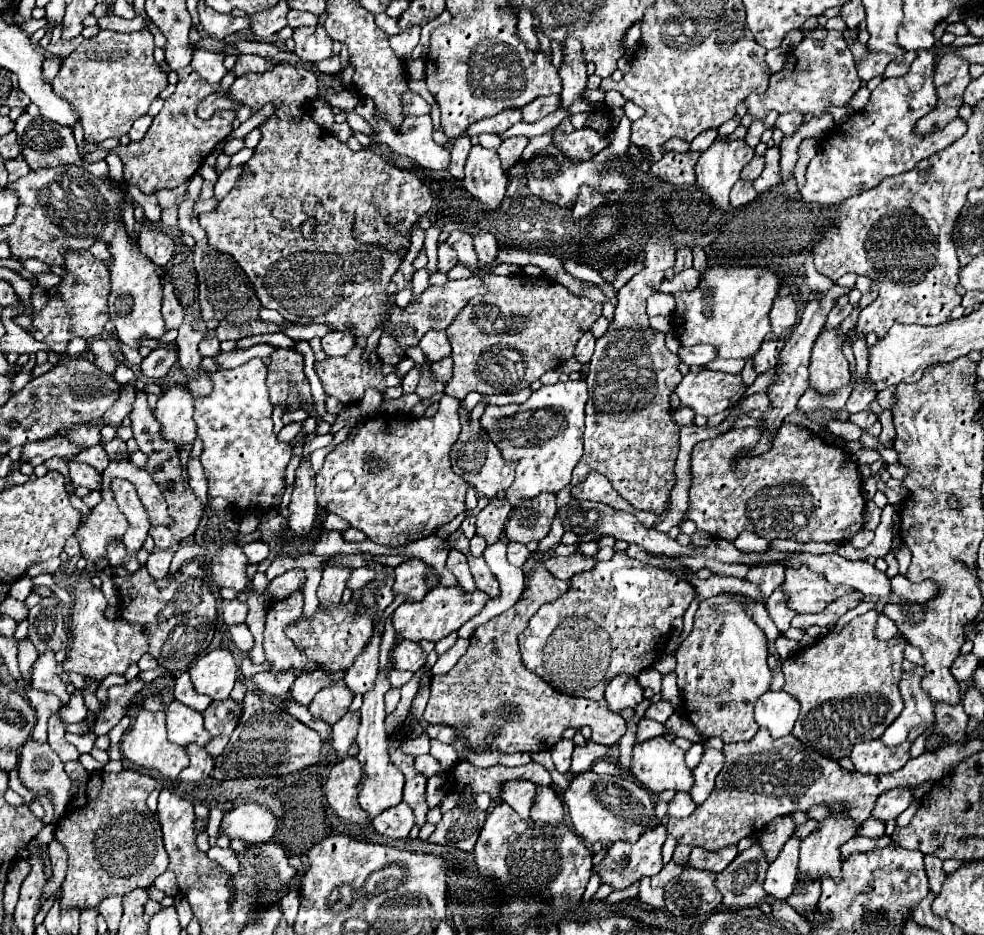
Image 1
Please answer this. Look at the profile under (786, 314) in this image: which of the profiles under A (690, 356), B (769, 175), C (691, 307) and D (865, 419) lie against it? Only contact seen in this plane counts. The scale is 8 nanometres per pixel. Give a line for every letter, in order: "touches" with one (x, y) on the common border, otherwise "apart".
A: apart
B: apart
C: touches (768, 317)
D: apart

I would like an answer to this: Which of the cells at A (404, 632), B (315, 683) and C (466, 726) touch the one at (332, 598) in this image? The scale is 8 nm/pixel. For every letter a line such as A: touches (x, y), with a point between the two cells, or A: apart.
A: apart
B: apart
C: apart

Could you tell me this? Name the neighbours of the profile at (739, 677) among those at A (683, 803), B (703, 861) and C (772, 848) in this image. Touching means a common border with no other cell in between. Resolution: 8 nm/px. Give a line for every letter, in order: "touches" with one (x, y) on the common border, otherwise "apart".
A: apart
B: apart
C: apart

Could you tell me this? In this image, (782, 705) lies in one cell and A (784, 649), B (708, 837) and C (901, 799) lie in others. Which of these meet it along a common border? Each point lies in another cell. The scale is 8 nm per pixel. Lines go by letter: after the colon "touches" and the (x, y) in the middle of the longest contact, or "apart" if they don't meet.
A: apart
B: touches (771, 735)
C: apart

